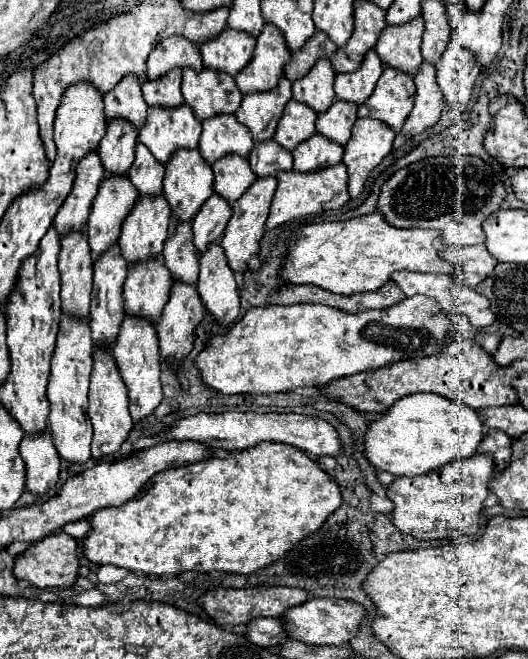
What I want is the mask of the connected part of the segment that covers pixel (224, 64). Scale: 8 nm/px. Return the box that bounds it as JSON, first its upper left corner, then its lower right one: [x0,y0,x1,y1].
[200,26,256,76]

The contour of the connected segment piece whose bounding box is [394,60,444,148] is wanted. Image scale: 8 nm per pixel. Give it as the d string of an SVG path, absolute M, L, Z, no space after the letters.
M424 60L420 64L420 68L414 76L414 84L416 84L414 108L412 108L410 116L406 118L402 130L398 132L398 136L394 140L394 148L400 148L414 134L420 134L422 130L436 124L442 110L444 110L442 92L436 84L436 72L434 72L434 66L430 62Z

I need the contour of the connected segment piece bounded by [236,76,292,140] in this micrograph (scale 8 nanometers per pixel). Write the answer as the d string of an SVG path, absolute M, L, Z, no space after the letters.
M282 76L274 90L244 94L236 118L250 128L254 140L270 140L282 116L286 102L292 98L292 82Z

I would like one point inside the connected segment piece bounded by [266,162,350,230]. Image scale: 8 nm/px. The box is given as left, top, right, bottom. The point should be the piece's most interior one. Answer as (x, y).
(298, 192)

